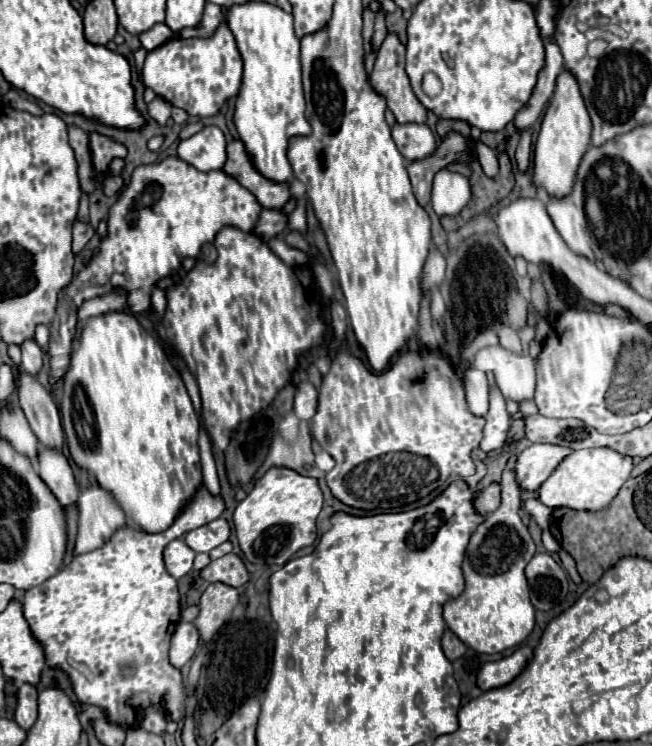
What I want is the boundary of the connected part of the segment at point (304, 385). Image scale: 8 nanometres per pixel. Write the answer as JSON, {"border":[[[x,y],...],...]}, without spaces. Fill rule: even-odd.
{"border":[[[301,382],[295,394],[293,412],[301,420],[311,420],[317,412],[317,388],[311,382]]]}

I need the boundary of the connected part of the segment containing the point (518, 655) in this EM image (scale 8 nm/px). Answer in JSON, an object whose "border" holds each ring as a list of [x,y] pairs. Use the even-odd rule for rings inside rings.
{"border":[[[523,646],[515,650],[511,656],[501,658],[497,662],[487,662],[477,676],[477,684],[481,690],[491,690],[509,684],[513,678],[521,674],[521,670],[527,666],[527,662],[533,658],[533,648]]]}

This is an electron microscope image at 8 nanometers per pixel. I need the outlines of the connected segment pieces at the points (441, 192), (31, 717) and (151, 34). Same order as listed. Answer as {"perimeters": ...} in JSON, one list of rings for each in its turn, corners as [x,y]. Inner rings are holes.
{"perimeters":[[[[441,170],[433,180],[431,208],[437,216],[455,216],[471,200],[469,178],[457,172]]],[[[23,684],[17,694],[17,710],[15,710],[15,722],[29,730],[37,720],[37,688],[33,684]]],[[[165,23],[156,24],[153,28],[147,30],[147,32],[143,32],[139,36],[143,48],[147,51],[151,51],[161,46],[161,44],[165,44],[169,38],[173,38],[173,32],[169,30],[169,27]]]]}

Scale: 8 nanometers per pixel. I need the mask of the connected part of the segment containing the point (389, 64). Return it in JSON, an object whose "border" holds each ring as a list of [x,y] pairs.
{"border":[[[387,34],[379,52],[377,52],[377,60],[375,60],[375,68],[371,72],[371,84],[373,88],[383,94],[387,98],[387,108],[395,114],[399,124],[405,122],[425,122],[427,120],[427,110],[423,108],[423,104],[417,100],[417,96],[411,90],[409,84],[409,76],[405,72],[405,46],[401,44],[397,34]]]}

